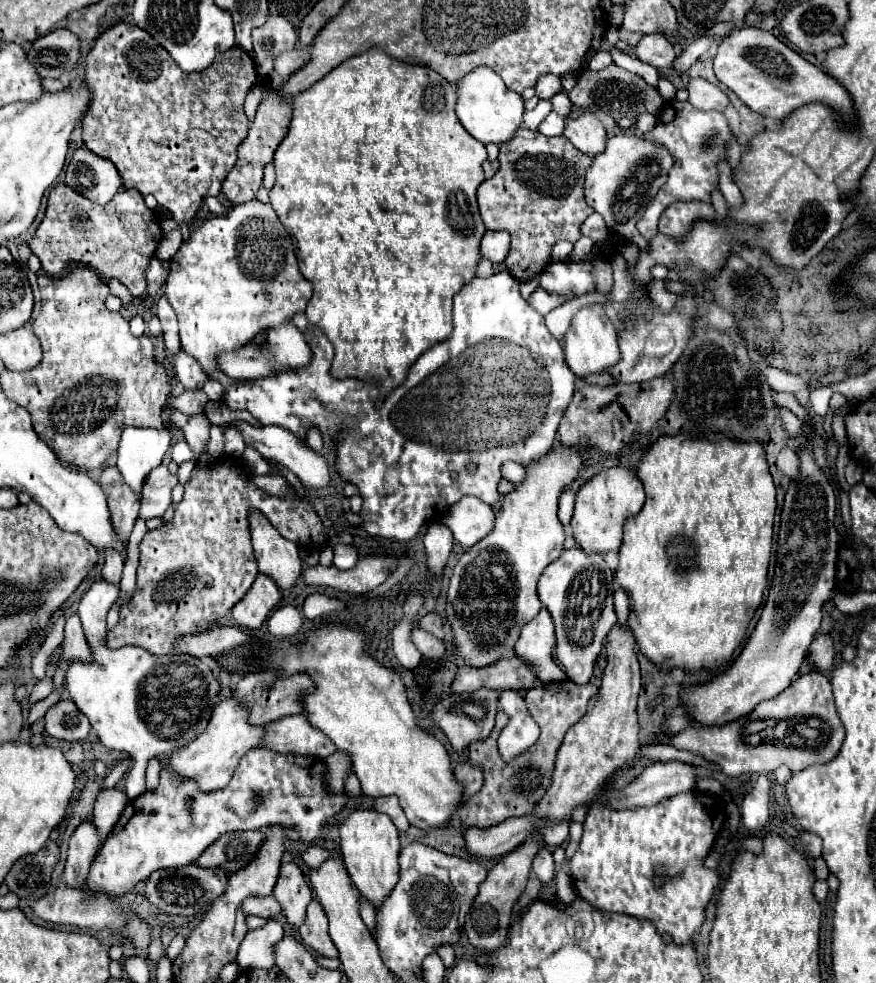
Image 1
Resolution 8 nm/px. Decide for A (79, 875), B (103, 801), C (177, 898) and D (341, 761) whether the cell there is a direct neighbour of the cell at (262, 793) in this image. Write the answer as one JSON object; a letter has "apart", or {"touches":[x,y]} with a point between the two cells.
{"A":{"touches":[90,864]},"B":{"touches":[116,823]},"C":{"touches":[169,868]},"D":{"touches":[325,781]}}

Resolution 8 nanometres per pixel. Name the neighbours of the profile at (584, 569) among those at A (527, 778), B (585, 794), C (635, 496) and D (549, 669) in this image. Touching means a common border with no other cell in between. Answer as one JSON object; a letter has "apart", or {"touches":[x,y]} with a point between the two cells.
{"A":{"touches":[577,683]},"B":{"touches":[607,636]},"C":{"touches":[586,552]},"D":{"touches":[554,628]}}

